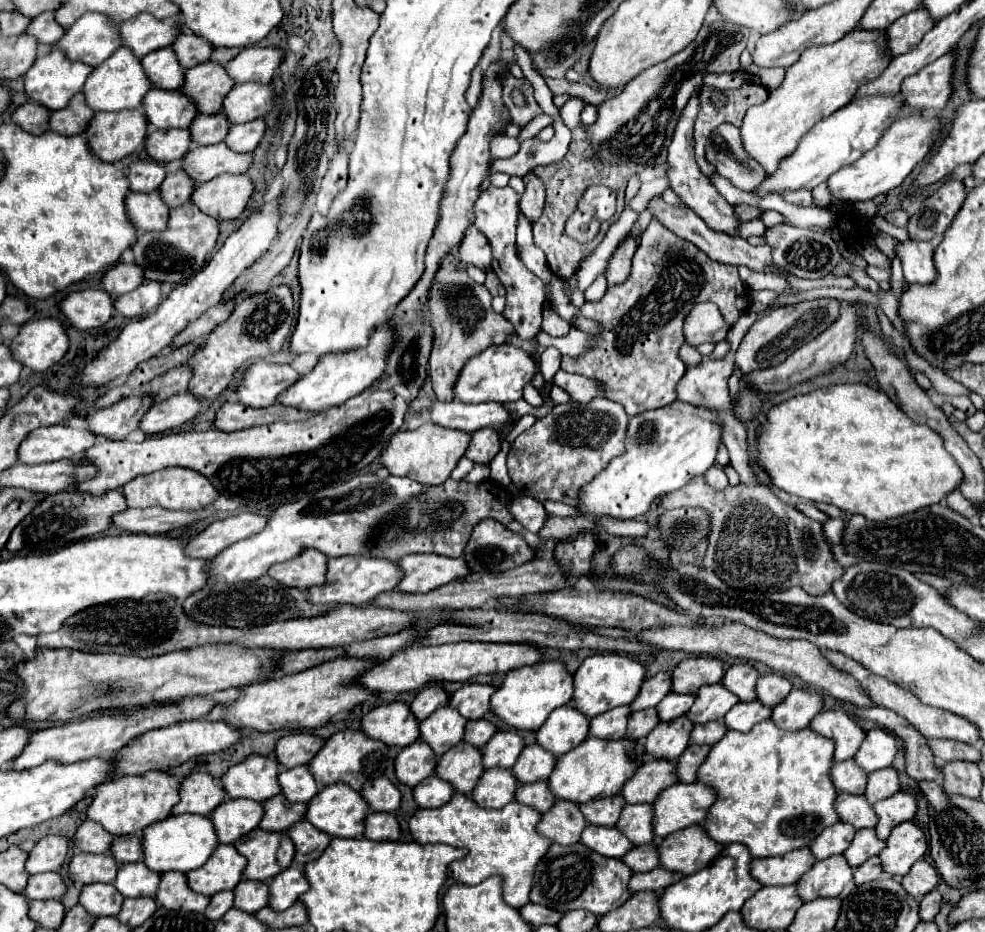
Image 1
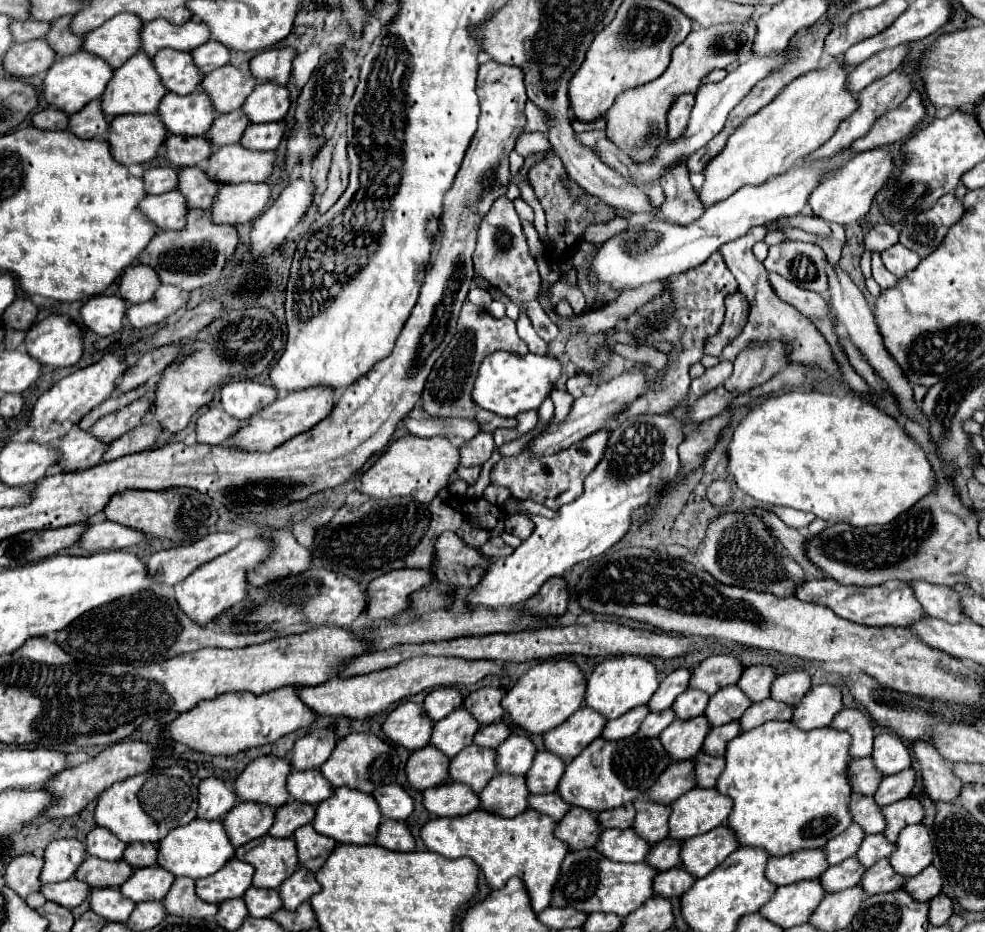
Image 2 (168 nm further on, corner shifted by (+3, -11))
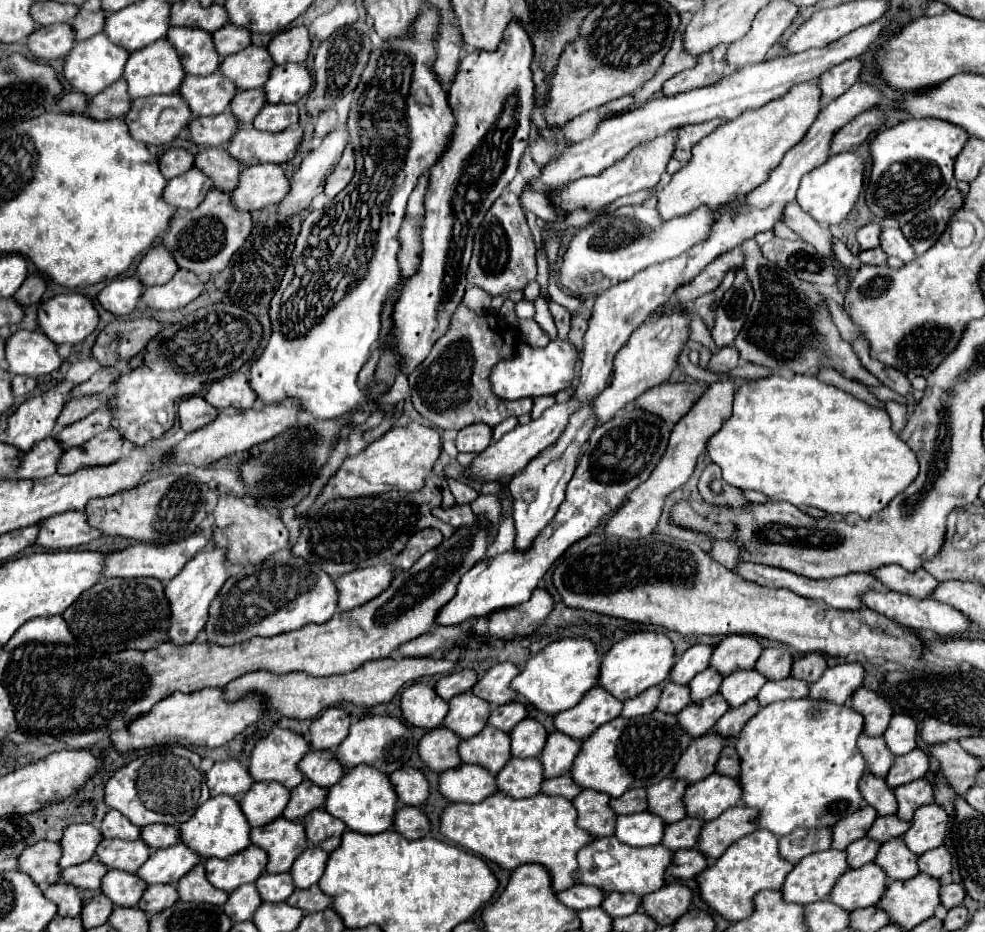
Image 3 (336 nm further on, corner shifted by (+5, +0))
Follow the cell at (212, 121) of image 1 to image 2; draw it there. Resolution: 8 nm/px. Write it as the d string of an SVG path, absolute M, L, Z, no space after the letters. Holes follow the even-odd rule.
M232 111L218 115L214 119L214 125L208 131L208 139L214 147L222 147L228 143L238 143L244 129L248 127L248 119L244 117L242 111Z

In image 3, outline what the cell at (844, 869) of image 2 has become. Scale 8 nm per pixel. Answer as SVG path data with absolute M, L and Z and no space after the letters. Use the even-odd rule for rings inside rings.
M860 838L858 842L850 844L846 848L850 868L860 868L860 866L872 862L876 858L876 854L878 854L878 848L880 848L880 844L870 840L870 838Z

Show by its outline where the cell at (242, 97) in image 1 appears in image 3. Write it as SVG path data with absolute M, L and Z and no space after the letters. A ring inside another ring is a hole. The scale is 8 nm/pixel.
M302 64L274 66L266 82L266 98L270 104L296 104L314 88L314 78Z

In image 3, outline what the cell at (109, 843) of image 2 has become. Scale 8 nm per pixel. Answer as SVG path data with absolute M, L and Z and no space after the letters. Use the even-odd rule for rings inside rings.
M110 810L102 820L102 836L104 838L122 838L122 840L138 840L140 826L134 826L126 820L118 810Z

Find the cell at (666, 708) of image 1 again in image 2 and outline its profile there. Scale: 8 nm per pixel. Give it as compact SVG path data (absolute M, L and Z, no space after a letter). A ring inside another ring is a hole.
M684 691L672 705L672 711L676 713L676 719L692 719L704 713L708 705L708 695L702 691Z

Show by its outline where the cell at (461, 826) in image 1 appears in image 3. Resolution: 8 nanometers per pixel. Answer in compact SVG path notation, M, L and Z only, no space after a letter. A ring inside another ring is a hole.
M496 792L478 804L450 804L440 820L440 832L450 842L496 862L506 870L514 870L522 864L546 866L552 874L552 886L556 892L568 890L576 884L576 852L594 838L590 832L576 826L576 810L570 800L546 794L516 800L504 792Z

